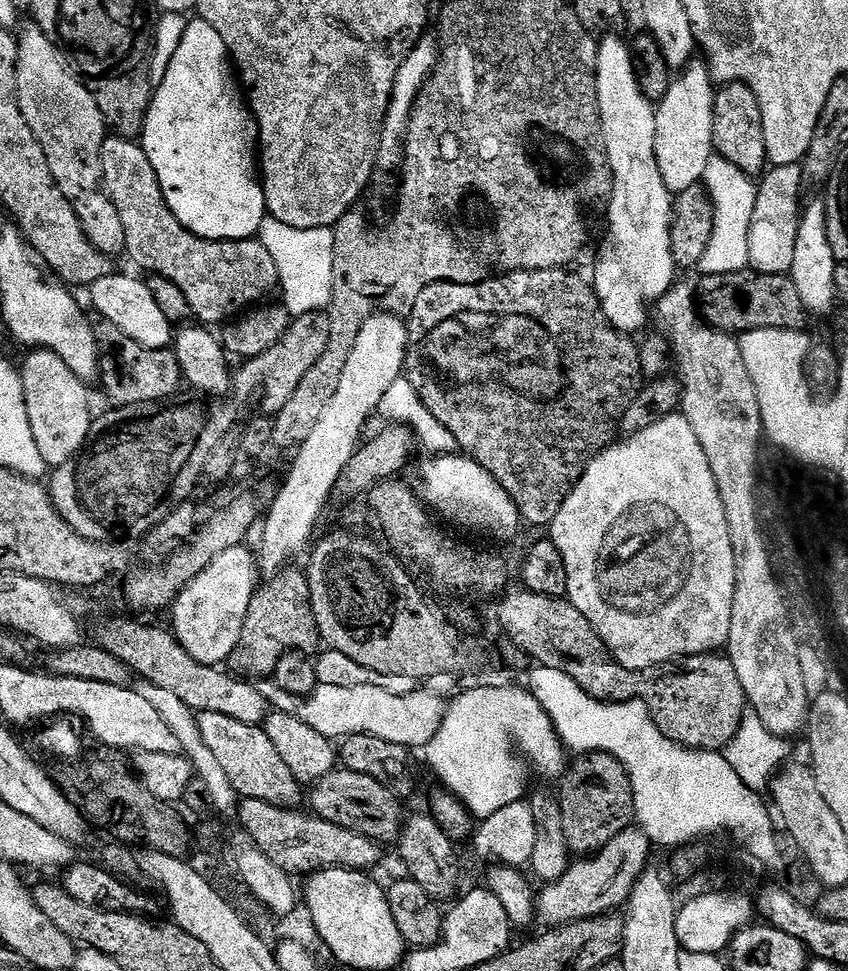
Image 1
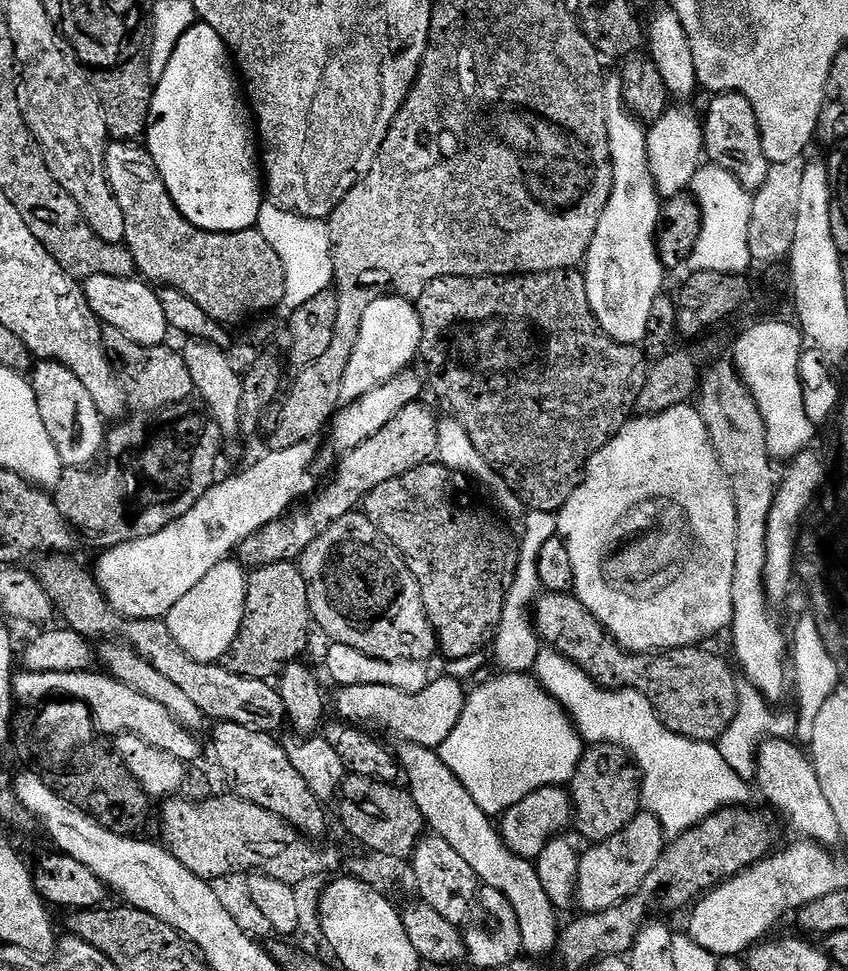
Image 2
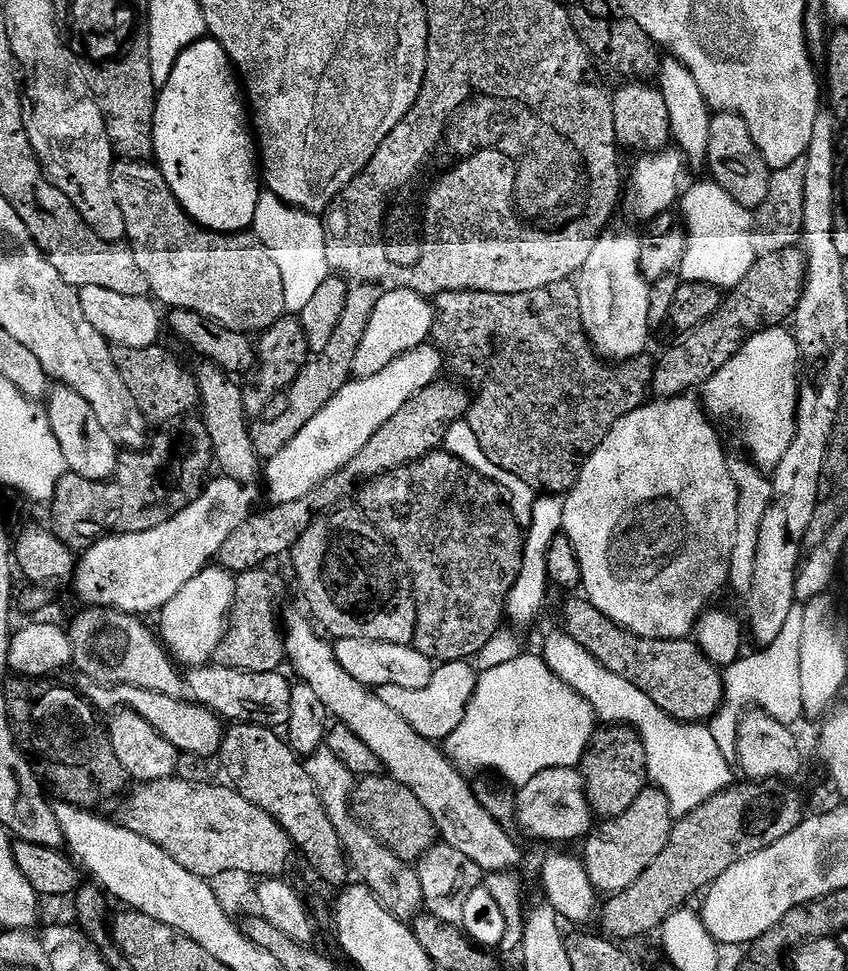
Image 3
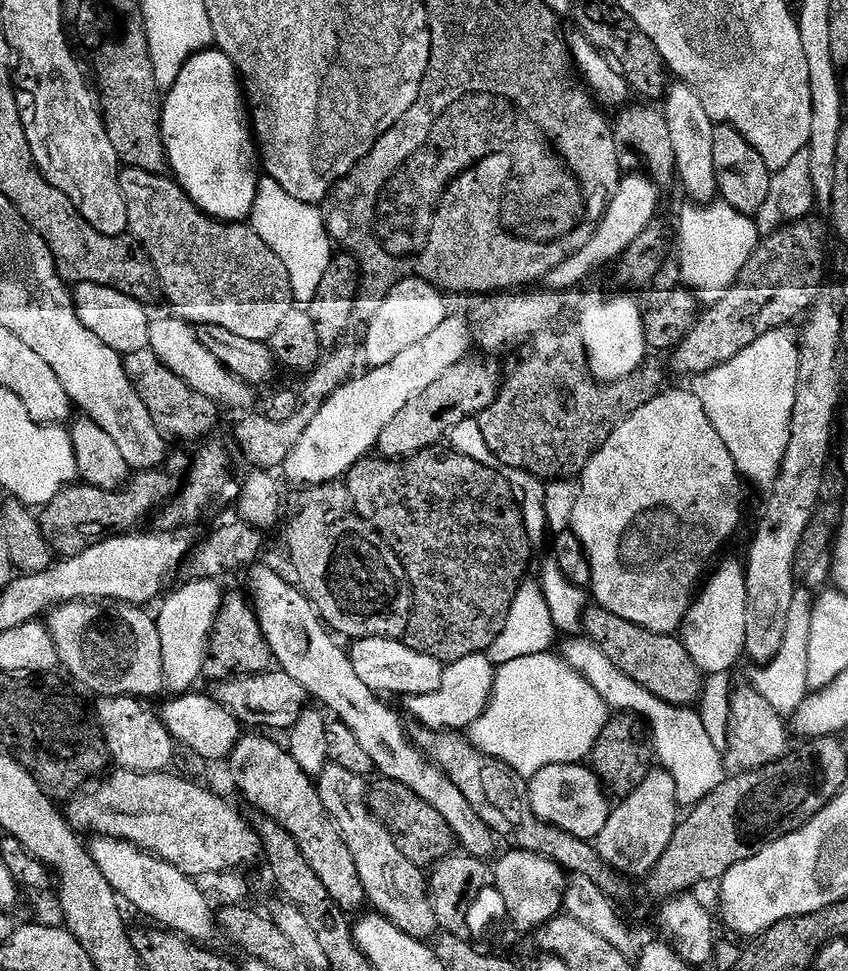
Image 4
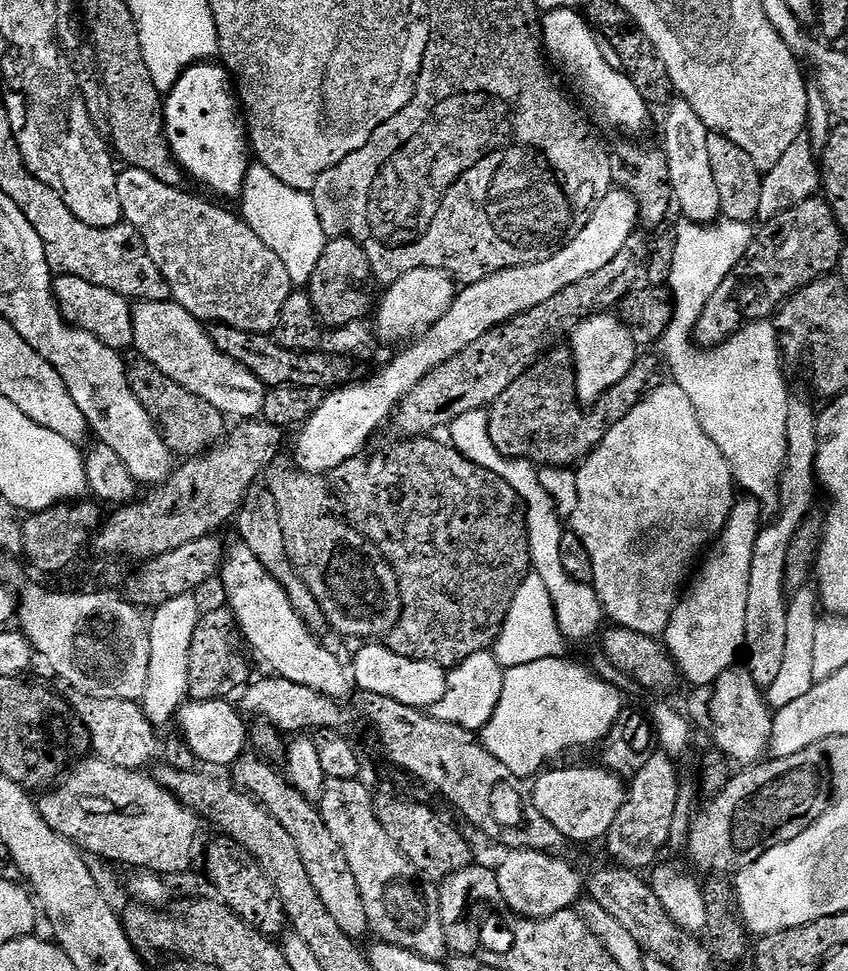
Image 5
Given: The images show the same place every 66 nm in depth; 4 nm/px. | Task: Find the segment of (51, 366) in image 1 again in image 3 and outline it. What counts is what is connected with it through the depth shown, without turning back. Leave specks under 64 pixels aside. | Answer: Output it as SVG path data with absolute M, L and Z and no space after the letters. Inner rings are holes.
M57 383L49 391L46 403L46 415L54 430L54 438L58 438L58 446L62 446L62 458L67 471L83 480L111 480L116 472L118 445L112 441L110 434L106 434L106 430L102 430L90 402L86 402L78 390Z

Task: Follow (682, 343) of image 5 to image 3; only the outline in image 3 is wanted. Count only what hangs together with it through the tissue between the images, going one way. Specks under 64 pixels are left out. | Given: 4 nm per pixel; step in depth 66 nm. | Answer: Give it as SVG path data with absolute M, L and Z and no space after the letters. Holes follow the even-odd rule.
M692 184L683 189L679 197L679 207L684 207L682 219L688 229L686 254L678 269L685 281L701 280L703 284L714 284L721 290L731 290L746 278L750 266L754 266L758 255L752 241L754 216L743 208L721 184ZM787 327L766 328L749 337L742 350L702 389L703 407L713 417L725 416L740 423L747 455L765 474L775 472L790 450L790 442L794 442L799 358L795 335Z

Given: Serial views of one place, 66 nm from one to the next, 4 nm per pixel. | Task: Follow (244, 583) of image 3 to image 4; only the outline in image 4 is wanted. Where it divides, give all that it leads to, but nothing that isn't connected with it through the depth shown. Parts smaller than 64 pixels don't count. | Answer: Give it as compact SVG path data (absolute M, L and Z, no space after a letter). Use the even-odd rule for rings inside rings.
M225 591L220 601L220 613L212 627L212 639L208 642L209 657L204 662L204 676L212 679L212 682L257 676L259 672L269 671L274 664L272 651L266 642L252 601L241 592Z

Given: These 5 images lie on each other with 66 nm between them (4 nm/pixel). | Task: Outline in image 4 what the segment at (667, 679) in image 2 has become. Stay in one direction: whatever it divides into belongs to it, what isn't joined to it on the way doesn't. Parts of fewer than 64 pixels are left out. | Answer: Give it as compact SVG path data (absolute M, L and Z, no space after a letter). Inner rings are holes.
M599 606L585 611L582 628L587 638L601 648L603 654L610 658L610 662L619 671L645 687L662 702L673 704L674 707L687 708L701 699L705 677L691 660L683 640L675 635L659 636L650 630L634 626L618 618L618 614L610 614Z

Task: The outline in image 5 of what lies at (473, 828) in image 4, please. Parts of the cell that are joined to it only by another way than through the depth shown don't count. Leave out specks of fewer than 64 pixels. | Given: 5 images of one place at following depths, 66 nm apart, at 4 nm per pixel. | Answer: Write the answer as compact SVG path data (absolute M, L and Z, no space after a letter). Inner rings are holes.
M236 542L233 548L231 545L227 549L218 580L224 583L224 592L228 595L226 604L236 617L239 631L272 667L275 675L337 698L348 698L344 696L354 692L354 677L346 664L326 645L320 644L308 621L290 602L284 587L270 574L270 570L266 570L266 566L262 566L262 562L258 562L258 558L254 558L254 550L250 550L248 544Z

